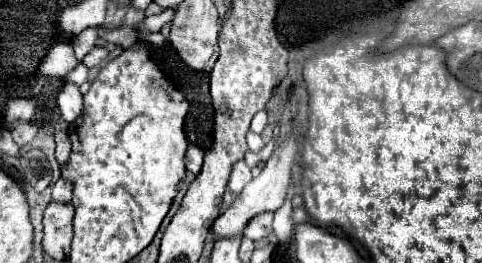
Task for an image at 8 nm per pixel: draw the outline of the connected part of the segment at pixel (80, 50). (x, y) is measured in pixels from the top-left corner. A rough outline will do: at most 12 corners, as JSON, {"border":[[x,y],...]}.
{"border":[[98,29],[82,31],[74,37],[76,59],[84,55],[96,45]]}

